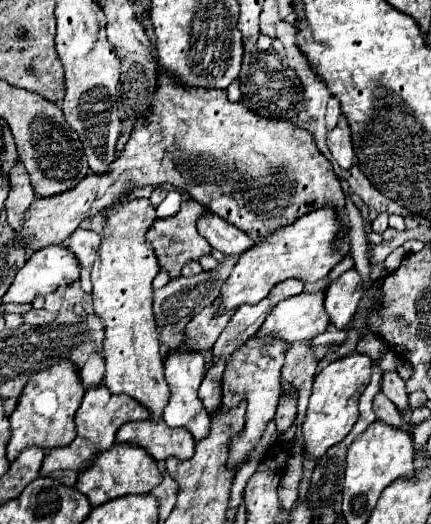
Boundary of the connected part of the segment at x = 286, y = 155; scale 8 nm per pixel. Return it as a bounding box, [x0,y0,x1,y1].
[18,74,346,252]

